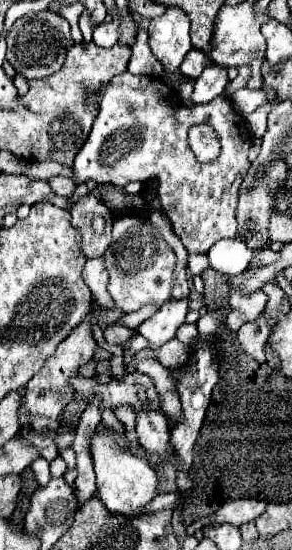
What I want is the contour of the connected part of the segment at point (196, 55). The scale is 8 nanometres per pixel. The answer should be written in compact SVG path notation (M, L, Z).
M191 50L191 52L187 54L187 58L183 60L183 64L181 64L179 70L181 70L183 76L195 80L195 78L199 78L199 74L201 74L211 62L207 54L203 54L203 52L199 52L199 50Z

